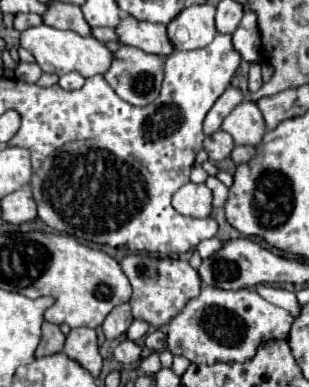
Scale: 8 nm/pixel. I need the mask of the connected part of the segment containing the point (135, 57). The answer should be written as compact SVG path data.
M121 44L119 50L113 54L113 62L111 62L109 70L103 74L103 78L109 82L109 86L115 90L115 94L121 96L125 102L129 102L133 106L147 106L161 92L161 82L163 82L163 56L147 54L147 52L139 50L139 48Z

